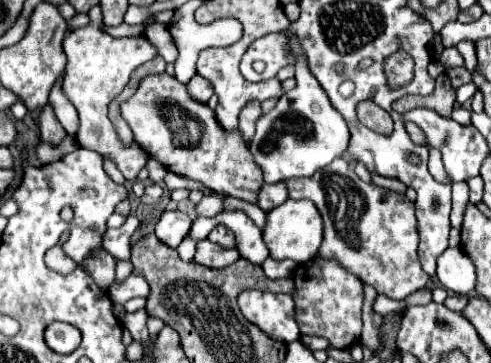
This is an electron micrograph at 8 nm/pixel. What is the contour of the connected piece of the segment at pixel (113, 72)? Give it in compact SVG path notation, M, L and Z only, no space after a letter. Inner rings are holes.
M94 5L88 11L92 23L86 27L72 29L64 39L64 53L68 57L68 67L62 81L62 91L70 99L70 103L76 107L80 115L80 131L78 131L78 143L84 149L94 149L102 157L108 157L118 165L122 175L128 181L134 181L138 177L138 171L146 165L148 153L138 147L136 143L124 145L114 125L108 119L108 103L122 93L126 83L130 81L130 75L136 67L140 67L146 61L152 61L158 55L158 49L144 37L110 37L100 29L102 11L100 5Z

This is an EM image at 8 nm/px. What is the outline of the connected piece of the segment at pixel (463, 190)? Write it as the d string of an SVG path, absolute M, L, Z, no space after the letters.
M453 183L452 210L450 214L451 226L453 228L461 227L466 203L468 203L468 185L466 183Z

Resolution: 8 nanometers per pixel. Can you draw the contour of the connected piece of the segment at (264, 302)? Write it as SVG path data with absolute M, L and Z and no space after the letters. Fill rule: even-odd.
M244 291L238 297L238 305L244 317L258 325L268 337L282 343L300 339L295 320L295 303L291 295Z

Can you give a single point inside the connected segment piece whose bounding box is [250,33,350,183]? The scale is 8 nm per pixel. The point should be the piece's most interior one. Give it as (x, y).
(303, 132)

